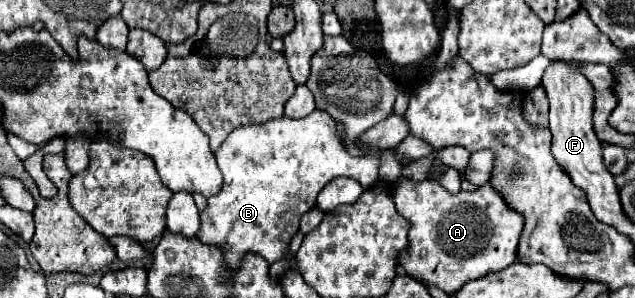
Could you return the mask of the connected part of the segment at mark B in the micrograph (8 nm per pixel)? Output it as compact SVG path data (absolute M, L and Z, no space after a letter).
M313 111L303 119L279 117L263 125L237 127L223 141L223 147L215 151L217 165L223 173L223 187L219 195L207 199L209 205L205 211L201 211L201 229L197 239L203 243L219 245L225 251L225 261L231 267L237 267L239 259L247 251L255 251L263 255L269 263L283 259L287 255L289 241L299 231L301 215L315 207L315 199L319 191L333 177L351 177L365 189L379 179L379 155L371 153L363 157L353 157L343 147L345 145L337 135L337 123L325 111Z

